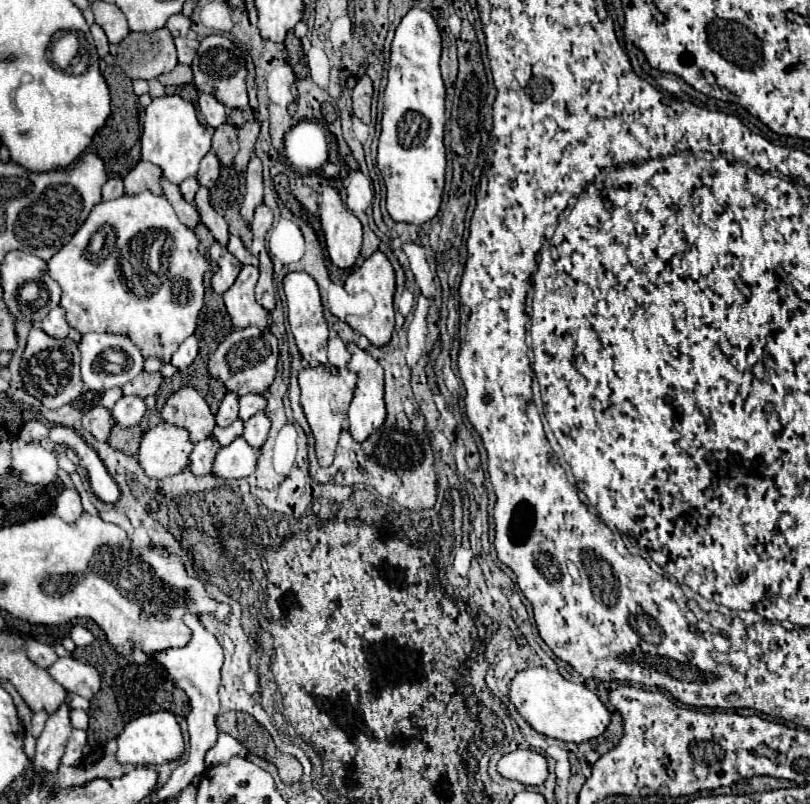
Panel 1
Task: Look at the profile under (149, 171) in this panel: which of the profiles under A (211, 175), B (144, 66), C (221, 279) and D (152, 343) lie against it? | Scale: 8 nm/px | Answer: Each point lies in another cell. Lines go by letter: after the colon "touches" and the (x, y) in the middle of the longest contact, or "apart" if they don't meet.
A: apart
B: apart
C: apart
D: touches (142, 191)

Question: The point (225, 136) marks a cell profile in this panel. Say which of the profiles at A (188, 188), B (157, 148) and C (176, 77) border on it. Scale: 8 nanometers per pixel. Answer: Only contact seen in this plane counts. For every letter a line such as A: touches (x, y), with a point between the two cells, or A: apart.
A: apart
B: touches (211, 140)
C: apart

